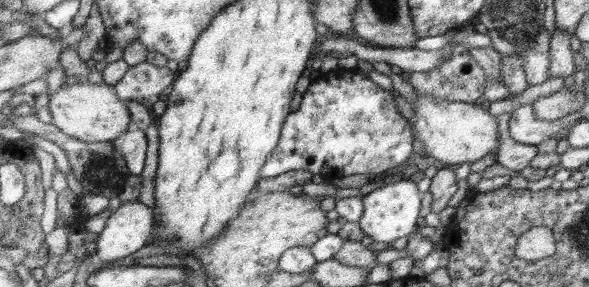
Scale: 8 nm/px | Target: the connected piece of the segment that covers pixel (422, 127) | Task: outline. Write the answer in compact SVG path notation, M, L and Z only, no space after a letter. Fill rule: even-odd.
M418 95L414 105L414 130L418 140L424 144L427 156L433 156L438 165L457 167L464 162L476 162L484 156L498 154L500 140L496 118L480 108L480 104L448 102L428 95Z

